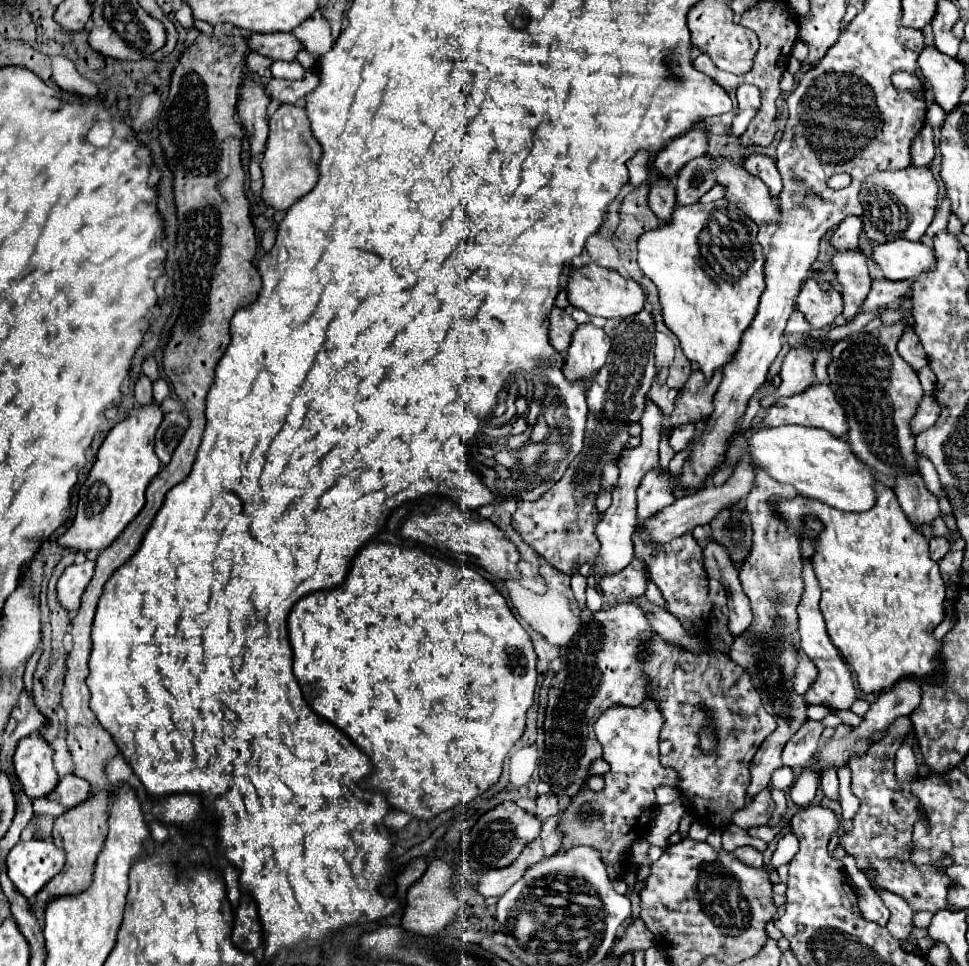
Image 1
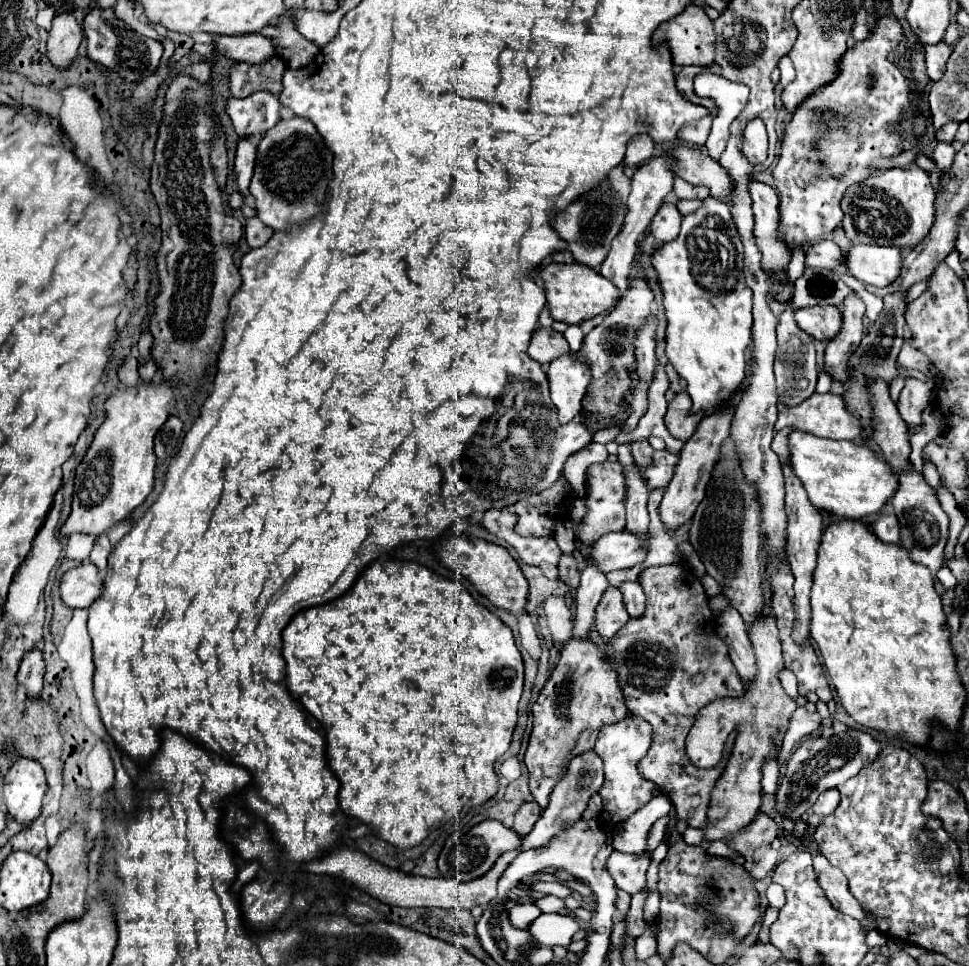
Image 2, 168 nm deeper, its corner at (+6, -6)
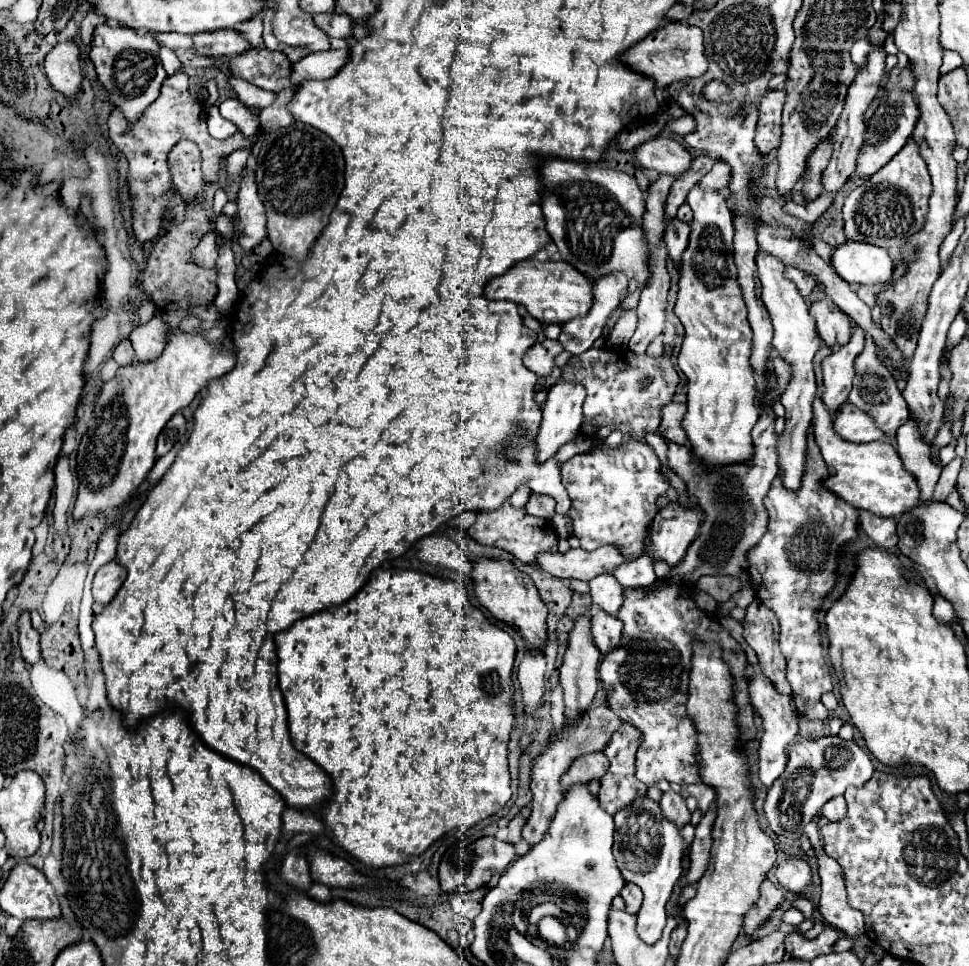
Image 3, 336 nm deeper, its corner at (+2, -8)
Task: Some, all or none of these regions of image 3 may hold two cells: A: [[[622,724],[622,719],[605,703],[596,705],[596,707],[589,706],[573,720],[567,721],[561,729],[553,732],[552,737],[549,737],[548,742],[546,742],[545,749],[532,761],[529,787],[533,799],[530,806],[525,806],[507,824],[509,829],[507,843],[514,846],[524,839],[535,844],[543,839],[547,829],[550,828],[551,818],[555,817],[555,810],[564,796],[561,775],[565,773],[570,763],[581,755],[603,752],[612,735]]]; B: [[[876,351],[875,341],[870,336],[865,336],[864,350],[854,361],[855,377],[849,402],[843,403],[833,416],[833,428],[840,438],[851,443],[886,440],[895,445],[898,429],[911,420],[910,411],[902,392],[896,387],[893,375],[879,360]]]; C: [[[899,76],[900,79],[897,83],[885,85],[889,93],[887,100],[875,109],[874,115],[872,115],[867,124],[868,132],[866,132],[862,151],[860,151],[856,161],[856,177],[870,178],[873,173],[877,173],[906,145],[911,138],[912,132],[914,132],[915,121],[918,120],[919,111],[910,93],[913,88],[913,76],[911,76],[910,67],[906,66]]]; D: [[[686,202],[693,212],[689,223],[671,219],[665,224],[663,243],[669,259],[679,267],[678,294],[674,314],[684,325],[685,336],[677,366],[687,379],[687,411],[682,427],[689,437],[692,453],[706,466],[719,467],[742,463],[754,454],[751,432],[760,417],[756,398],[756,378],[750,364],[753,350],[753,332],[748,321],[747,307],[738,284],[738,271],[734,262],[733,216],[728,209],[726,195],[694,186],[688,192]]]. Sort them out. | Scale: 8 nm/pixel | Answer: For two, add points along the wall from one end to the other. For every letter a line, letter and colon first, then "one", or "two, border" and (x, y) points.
A: two, border (530, 806), (530, 814), (525, 820), (521, 831), (523, 838)
B: two, border (848, 402), (857, 406), (869, 416), (883, 435), (883, 439)
C: one
D: two, border (689, 223), (688, 241), (678, 266)

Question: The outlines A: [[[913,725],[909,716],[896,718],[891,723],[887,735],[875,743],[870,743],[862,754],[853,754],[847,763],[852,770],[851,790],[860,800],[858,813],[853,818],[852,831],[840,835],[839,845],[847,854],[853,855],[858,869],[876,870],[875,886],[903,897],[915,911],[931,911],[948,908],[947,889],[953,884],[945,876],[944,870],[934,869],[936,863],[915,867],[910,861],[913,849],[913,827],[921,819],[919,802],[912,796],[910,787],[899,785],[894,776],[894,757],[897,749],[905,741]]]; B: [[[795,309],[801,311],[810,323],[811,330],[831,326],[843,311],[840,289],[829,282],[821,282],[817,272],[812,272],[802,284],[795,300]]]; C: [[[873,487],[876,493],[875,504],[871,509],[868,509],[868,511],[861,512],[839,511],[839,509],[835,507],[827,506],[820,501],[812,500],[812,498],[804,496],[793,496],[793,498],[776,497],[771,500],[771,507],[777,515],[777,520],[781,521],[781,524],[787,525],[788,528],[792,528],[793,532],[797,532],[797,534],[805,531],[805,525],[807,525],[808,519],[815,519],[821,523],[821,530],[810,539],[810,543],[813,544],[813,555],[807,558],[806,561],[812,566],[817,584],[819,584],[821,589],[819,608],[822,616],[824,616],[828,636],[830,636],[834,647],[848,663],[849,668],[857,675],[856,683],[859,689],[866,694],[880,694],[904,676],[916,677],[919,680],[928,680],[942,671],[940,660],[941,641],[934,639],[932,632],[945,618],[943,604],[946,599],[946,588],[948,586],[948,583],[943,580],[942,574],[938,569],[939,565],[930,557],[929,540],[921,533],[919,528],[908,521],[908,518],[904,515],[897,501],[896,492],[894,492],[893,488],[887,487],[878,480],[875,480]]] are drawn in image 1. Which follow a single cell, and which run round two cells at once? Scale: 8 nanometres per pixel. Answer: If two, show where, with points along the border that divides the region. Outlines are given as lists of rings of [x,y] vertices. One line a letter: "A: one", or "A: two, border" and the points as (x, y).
A: one
B: one
C: one

